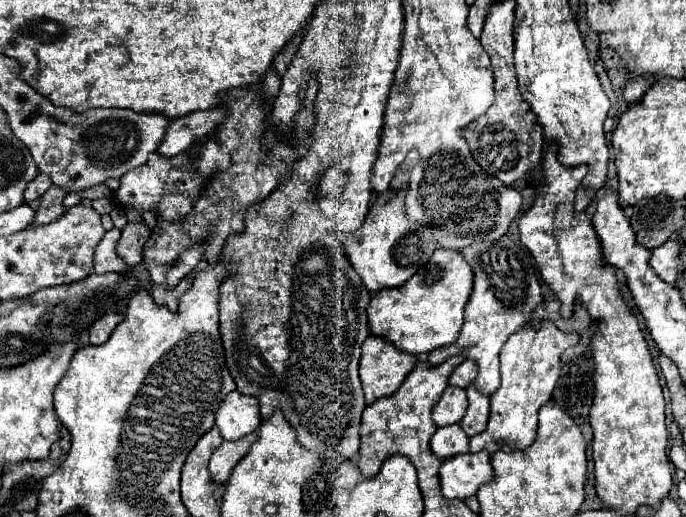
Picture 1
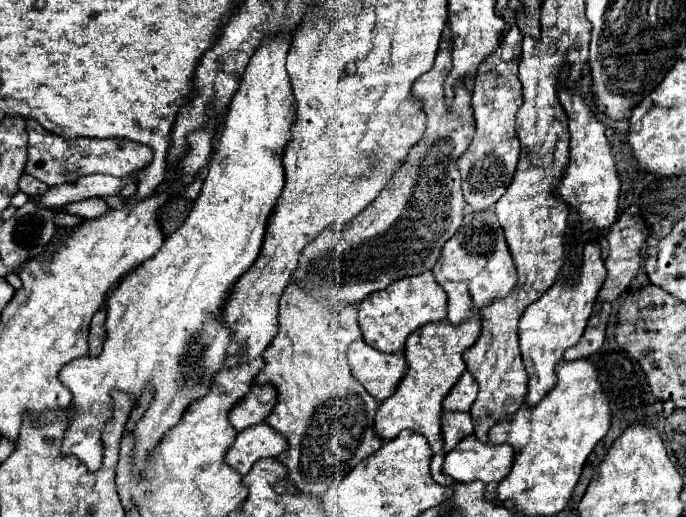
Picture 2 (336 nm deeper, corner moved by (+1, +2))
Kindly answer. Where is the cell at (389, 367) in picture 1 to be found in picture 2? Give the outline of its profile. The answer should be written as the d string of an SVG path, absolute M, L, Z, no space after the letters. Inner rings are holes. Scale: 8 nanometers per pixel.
M358 339L350 345L348 361L352 375L378 403L396 391L398 383L408 371L402 353L382 353L370 347L364 339Z

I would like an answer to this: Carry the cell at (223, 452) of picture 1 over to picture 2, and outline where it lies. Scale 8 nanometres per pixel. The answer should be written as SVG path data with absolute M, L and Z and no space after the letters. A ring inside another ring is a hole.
M258 423L238 433L236 441L226 451L226 463L240 475L246 475L258 459L278 457L286 447L284 435L276 433L266 423Z

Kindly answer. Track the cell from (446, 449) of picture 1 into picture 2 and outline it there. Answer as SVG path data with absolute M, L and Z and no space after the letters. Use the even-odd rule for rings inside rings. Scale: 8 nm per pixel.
M444 411L442 413L442 437L444 437L444 451L452 451L464 437L474 433L474 423L470 413L460 411Z

